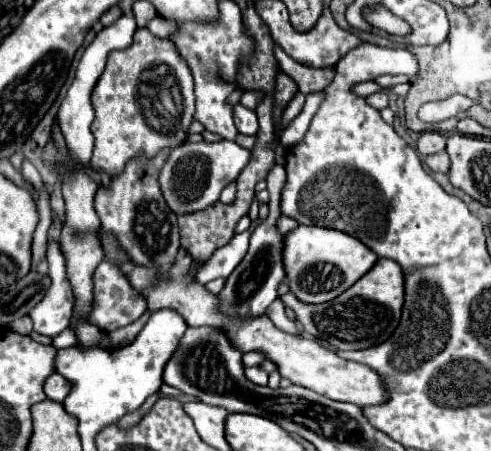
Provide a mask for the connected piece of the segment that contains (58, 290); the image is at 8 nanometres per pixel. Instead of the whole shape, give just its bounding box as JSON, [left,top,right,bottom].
[28,243,72,337]

